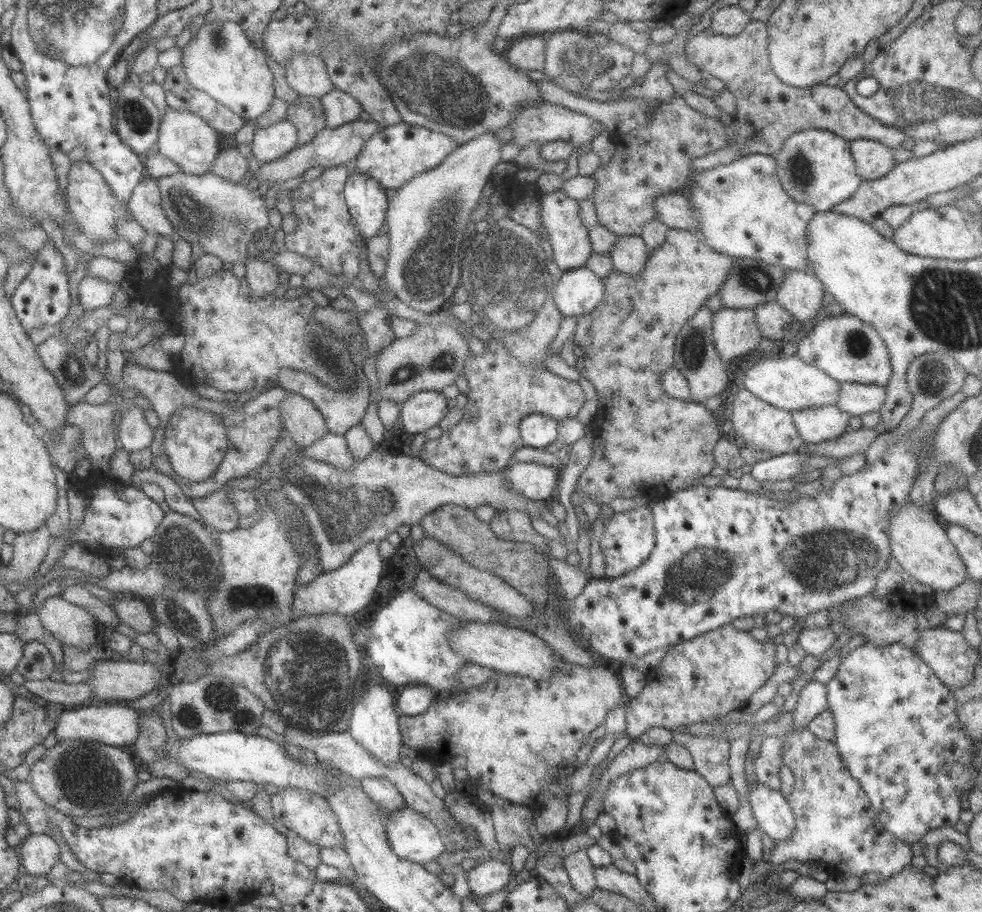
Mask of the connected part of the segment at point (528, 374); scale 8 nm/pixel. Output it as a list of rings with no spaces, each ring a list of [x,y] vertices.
[[[491,338],[483,342],[484,351],[481,355],[473,355],[470,351],[470,356],[466,357],[466,361],[463,367],[463,378],[466,380],[464,384],[468,385],[466,388],[466,399],[467,402],[462,410],[462,417],[460,421],[455,426],[450,427],[449,429],[444,429],[441,435],[436,439],[427,439],[424,442],[423,455],[420,458],[425,465],[429,465],[431,468],[437,469],[438,471],[444,472],[448,475],[461,476],[461,475],[475,475],[480,472],[497,472],[507,466],[511,462],[511,455],[518,449],[521,448],[524,444],[522,443],[520,437],[519,423],[522,418],[525,418],[528,414],[539,413],[542,415],[550,416],[556,421],[563,420],[568,417],[575,417],[578,413],[578,410],[581,408],[583,401],[585,400],[584,393],[582,392],[581,386],[575,381],[570,381],[552,372],[549,372],[544,365],[524,365],[520,363],[514,356],[510,355],[510,352],[506,350],[501,341],[498,341],[495,338]]]

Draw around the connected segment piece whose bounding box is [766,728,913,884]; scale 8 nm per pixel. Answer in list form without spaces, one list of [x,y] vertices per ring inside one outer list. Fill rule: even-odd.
[[[806,728],[793,730],[791,734],[785,736],[785,740],[782,740],[780,764],[787,766],[794,778],[792,792],[786,798],[794,814],[796,829],[787,842],[775,843],[767,863],[772,866],[793,860],[795,862],[818,860],[827,867],[837,868],[841,874],[856,876],[863,884],[875,884],[880,880],[893,878],[910,864],[913,856],[909,849],[910,844],[901,842],[883,828],[868,801],[866,792],[861,788],[858,780],[849,774],[845,763],[838,756],[833,741],[820,740]]]

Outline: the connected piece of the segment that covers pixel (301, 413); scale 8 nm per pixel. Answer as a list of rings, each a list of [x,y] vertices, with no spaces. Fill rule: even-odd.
[[[289,393],[280,402],[279,410],[284,430],[303,449],[328,432],[323,415],[308,398]]]

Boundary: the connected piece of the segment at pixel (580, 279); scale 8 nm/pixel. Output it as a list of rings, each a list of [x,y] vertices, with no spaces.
[[[588,268],[562,271],[552,297],[562,316],[576,317],[591,312],[604,295],[602,278]]]

